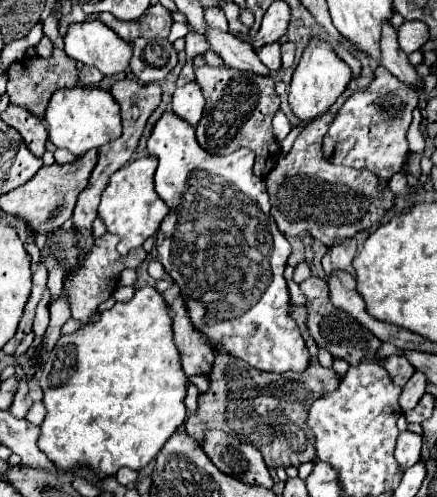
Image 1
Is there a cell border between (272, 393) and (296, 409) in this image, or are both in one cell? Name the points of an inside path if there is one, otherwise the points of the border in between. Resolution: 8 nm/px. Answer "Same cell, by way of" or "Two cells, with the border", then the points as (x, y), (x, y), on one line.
Same cell, by way of (273, 392)

